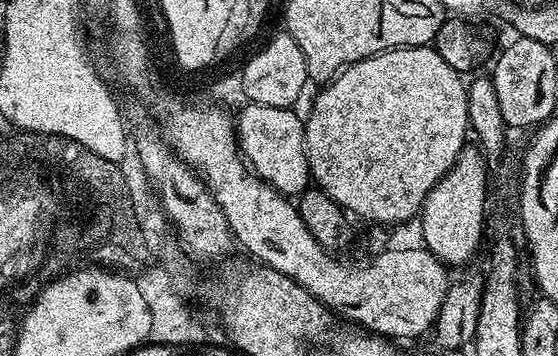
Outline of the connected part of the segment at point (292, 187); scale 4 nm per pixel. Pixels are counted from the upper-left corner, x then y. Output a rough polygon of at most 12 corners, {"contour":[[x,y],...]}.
{"contour":[[245,102],[245,164],[281,195],[309,190],[304,119]]}

